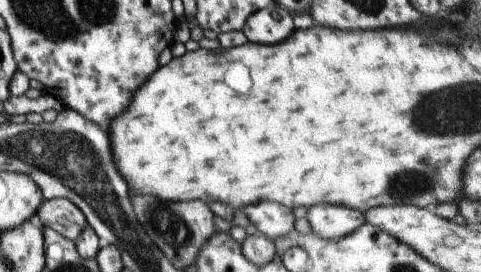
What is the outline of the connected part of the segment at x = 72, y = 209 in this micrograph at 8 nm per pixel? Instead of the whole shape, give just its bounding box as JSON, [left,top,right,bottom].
[37,198,88,241]

